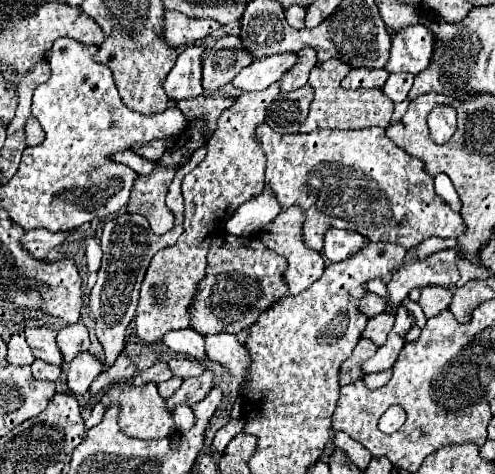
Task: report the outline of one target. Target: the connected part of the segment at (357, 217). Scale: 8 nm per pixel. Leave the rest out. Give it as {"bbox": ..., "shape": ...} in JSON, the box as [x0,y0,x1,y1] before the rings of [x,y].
{"bbox":[256,122,466,250],"shape":[[[266,122],[256,126],[256,138],[264,150],[264,154],[268,156],[266,162],[266,184],[268,188],[274,192],[280,208],[290,208],[290,206],[298,206],[304,210],[304,224],[302,224],[302,240],[306,240],[304,244],[310,250],[322,250],[322,236],[326,232],[326,228],[344,228],[344,230],[354,230],[362,236],[366,236],[370,242],[394,242],[400,244],[404,248],[414,248],[418,242],[432,238],[432,236],[442,236],[442,238],[456,238],[462,232],[466,232],[466,222],[462,218],[460,212],[450,210],[450,206],[434,192],[434,180],[432,176],[428,176],[424,172],[424,164],[418,158],[412,158],[410,154],[406,154],[402,148],[398,148],[384,132],[384,128],[364,128],[364,130],[322,130],[322,132],[310,132],[310,134],[276,134]]]}

